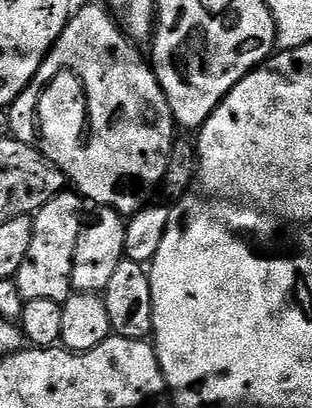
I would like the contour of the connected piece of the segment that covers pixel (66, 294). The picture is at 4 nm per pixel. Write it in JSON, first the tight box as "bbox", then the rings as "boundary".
{"bbox":[16,191,83,303],"boundary":[[[64,191],[38,210],[33,217],[33,234],[31,247],[27,250],[27,259],[19,267],[16,283],[26,301],[31,299],[51,299],[64,303],[74,292],[73,260],[75,247],[81,234],[83,201],[76,192]]]}

